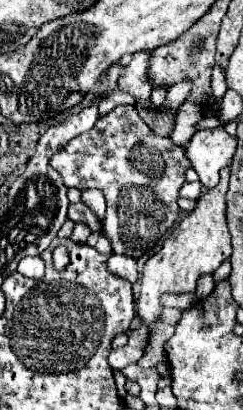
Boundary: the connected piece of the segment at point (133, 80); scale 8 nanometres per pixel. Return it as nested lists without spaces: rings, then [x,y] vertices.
[[[149,52],[133,54],[133,60],[123,68],[119,76],[119,90],[131,94],[135,102],[149,100],[151,96],[151,82],[147,82],[147,58]]]

